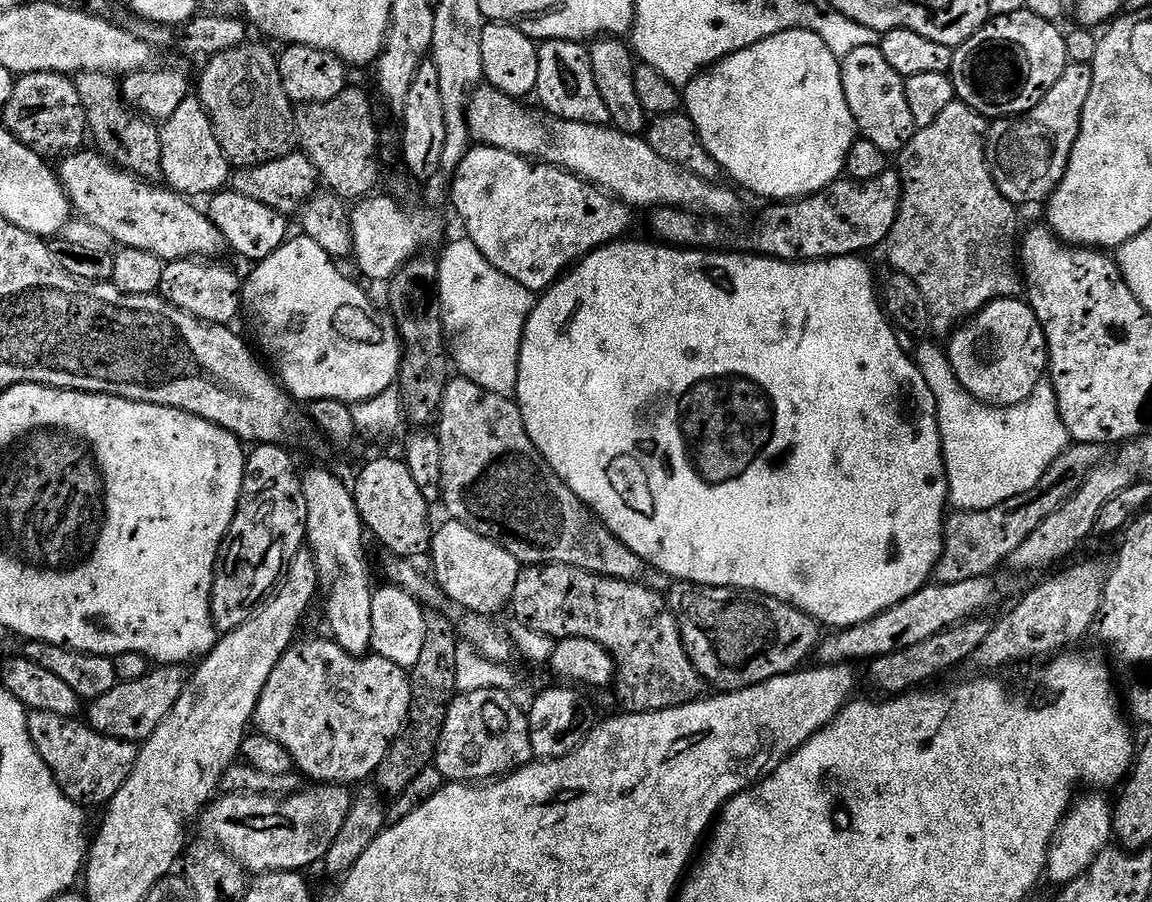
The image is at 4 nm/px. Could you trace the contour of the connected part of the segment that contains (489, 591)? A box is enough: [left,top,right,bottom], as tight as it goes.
[430,522,518,618]

